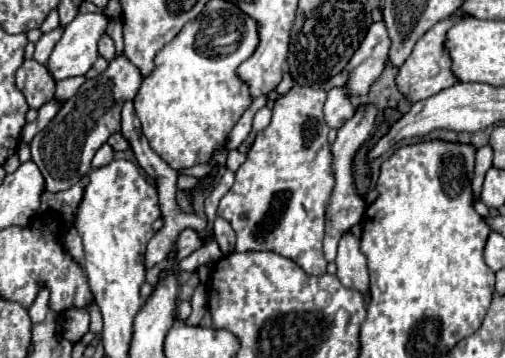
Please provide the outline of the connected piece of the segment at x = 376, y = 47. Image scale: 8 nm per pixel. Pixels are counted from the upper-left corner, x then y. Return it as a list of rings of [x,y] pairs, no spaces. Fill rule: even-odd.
[[[384,22],[372,24],[364,42],[360,44],[356,54],[350,58],[348,66],[344,68],[348,72],[348,80],[344,84],[348,98],[368,94],[370,86],[378,80],[378,76],[386,66],[388,50],[390,50],[390,40]]]

